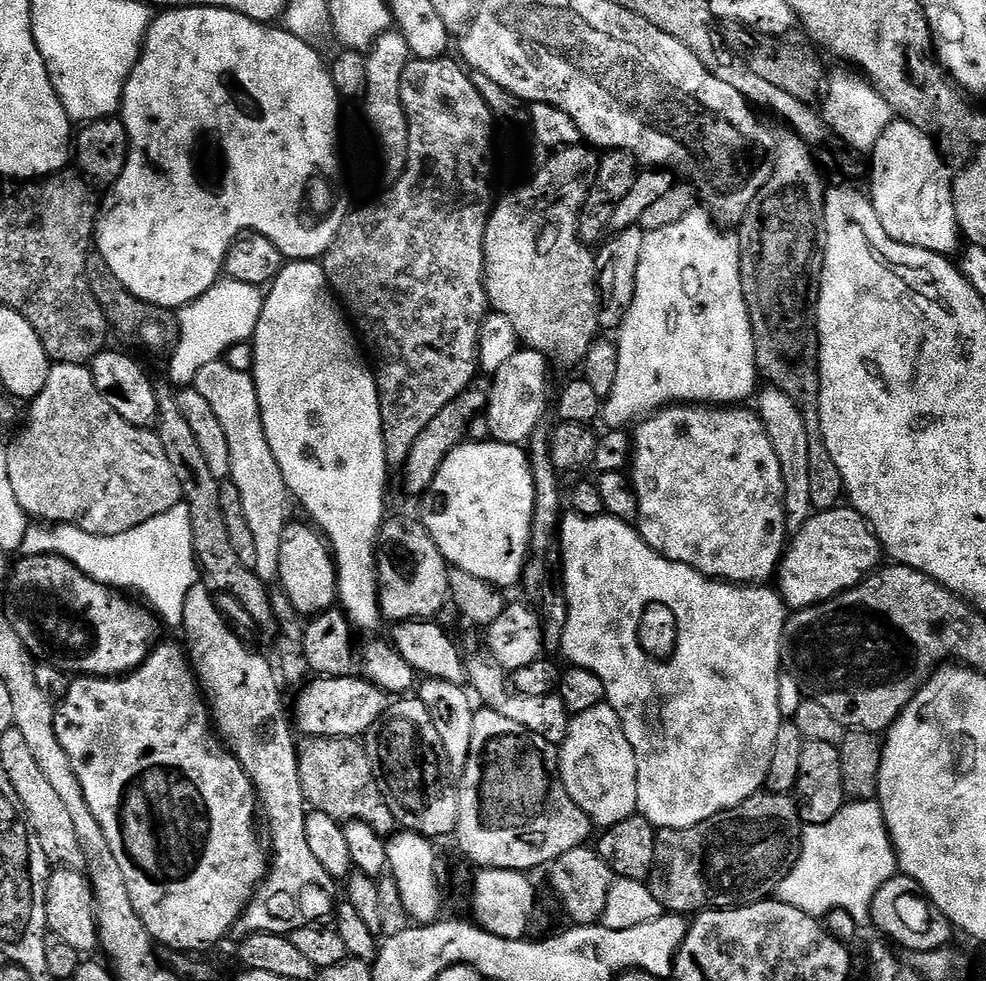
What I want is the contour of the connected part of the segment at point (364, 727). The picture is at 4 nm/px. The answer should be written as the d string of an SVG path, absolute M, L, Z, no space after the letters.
M359 675L313 677L296 700L294 722L297 731L307 737L363 737L382 718L390 703L389 693L383 692L377 684L372 684Z

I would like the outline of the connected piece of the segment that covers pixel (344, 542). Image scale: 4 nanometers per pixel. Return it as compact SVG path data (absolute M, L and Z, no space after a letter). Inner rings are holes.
M298 260L295 262L285 263L284 268L275 280L272 281L270 287L267 289L264 296L264 305L262 306L262 314L258 318L258 326L256 327L256 334L250 341L252 349L254 350L254 362L252 363L252 377L256 379L256 389L258 390L258 406L262 414L262 426L266 430L266 442L270 442L270 451L274 453L274 458L278 461L278 470L282 470L282 478L286 482L289 493L293 497L296 496L300 499L302 507L306 508L313 516L313 523L319 528L325 540L328 542L328 547L332 550L332 555L336 561L336 577L338 578L338 590L336 591L338 597L339 607L342 609L345 616L348 617L348 623L352 625L353 629L364 632L372 632L379 624L382 624L382 617L380 614L380 583L376 580L376 554L378 551L378 541L380 538L380 527L384 525L386 513L384 513L384 499L388 496L388 475L390 469L388 467L388 459L386 458L386 450L384 449L384 431L382 430L382 410L380 409L380 395L378 394L378 386L376 385L375 371L370 367L369 361L366 359L365 349L362 347L361 341L358 339L357 333L354 331L353 325L350 323L349 317L346 315L345 309L342 307L339 299L334 295L331 288L328 287L328 279L324 273L323 263L316 260Z

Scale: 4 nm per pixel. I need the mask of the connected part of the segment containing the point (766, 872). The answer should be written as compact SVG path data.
M765 791L763 794L757 794L750 797L745 804L739 804L737 808L730 809L729 812L718 814L714 818L710 818L706 822L702 822L698 826L690 826L689 828L662 828L657 831L656 845L654 846L654 866L652 867L652 875L650 877L650 887L654 898L658 898L658 902L664 907L665 913L668 914L699 914L709 907L716 906L721 903L720 900L724 896L724 887L728 887L729 901L739 902L741 905L756 904L760 900L769 899L780 887L780 883L789 879L796 868L796 863L800 860L800 839L806 836L806 825L800 819L799 803L791 795L782 792Z

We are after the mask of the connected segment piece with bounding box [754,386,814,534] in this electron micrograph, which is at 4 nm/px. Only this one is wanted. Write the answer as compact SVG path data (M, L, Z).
M771 386L759 389L754 400L754 411L763 422L766 434L770 434L770 442L774 442L774 454L778 454L778 466L782 466L787 531L795 534L814 514L810 498L810 434L806 430L804 412L782 390Z

